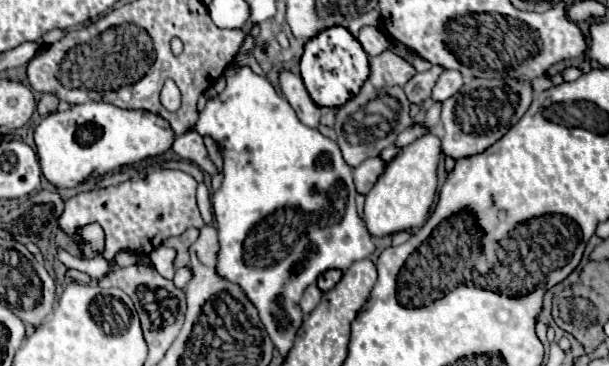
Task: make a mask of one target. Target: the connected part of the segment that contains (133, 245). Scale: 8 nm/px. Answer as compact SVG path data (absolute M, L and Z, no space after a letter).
M154 170L138 180L128 180L118 186L106 186L98 190L80 192L66 200L64 212L60 216L60 226L64 232L76 240L76 228L98 222L106 232L106 248L102 256L114 264L114 254L118 250L132 252L152 252L166 238L180 236L186 228L202 228L204 220L196 206L196 180L180 170Z

